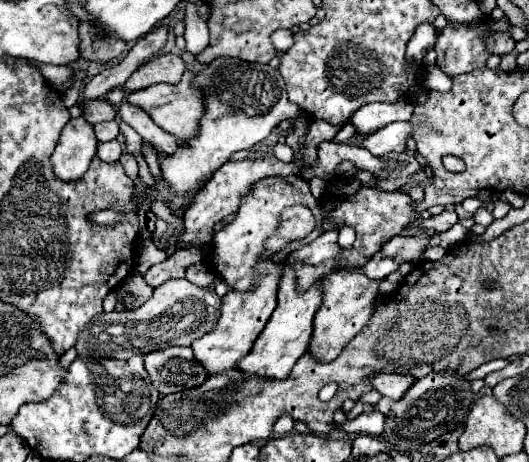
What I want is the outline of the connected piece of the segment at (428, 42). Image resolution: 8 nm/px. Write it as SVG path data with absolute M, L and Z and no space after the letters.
M420 23L412 35L412 39L408 41L408 49L406 49L406 57L410 61L422 61L424 55L434 47L436 43L436 29L430 23Z

